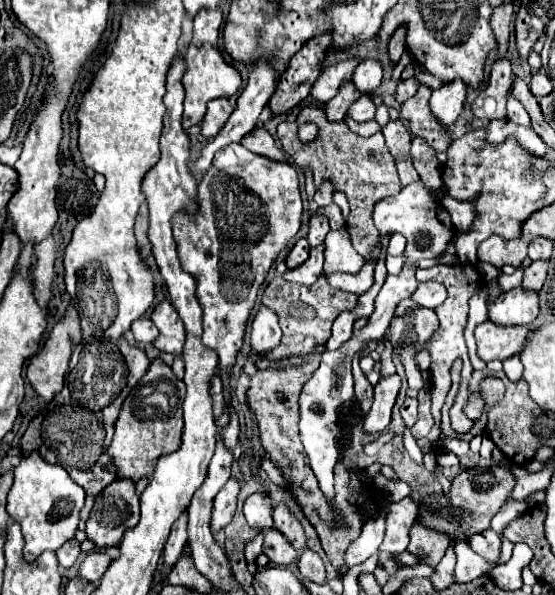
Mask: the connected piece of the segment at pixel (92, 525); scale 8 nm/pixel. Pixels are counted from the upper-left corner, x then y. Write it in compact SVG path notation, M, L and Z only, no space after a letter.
M118 479L94 501L86 523L86 535L98 547L112 547L122 541L122 533L140 519L140 499L132 479Z

